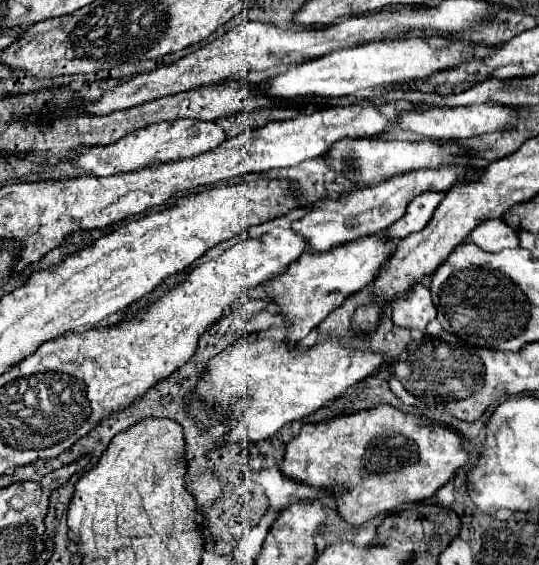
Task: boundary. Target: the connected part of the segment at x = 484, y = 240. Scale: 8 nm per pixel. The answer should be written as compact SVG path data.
M486 220L476 230L472 230L470 240L488 252L498 252L504 248L518 246L518 234L506 226L502 220Z

